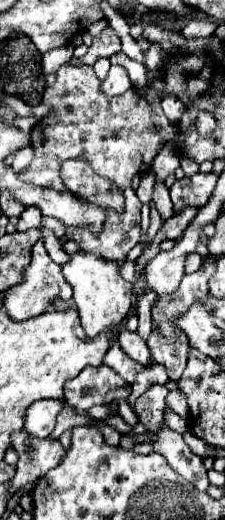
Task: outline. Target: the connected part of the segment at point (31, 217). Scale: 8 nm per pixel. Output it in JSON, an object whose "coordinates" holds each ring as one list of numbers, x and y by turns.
{"coordinates":[[32,206,26,208,22,213,22,217,20,217,18,229,20,231,28,231,31,228,39,228,41,226,42,216,41,210,38,207]]}

